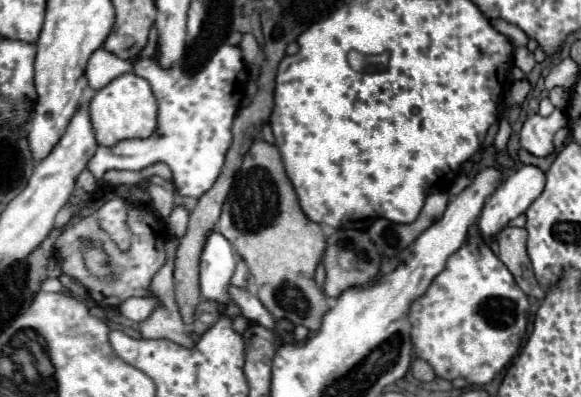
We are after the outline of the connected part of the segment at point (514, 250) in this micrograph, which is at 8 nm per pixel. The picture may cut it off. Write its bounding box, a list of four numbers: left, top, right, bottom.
[498,226,546,300]

